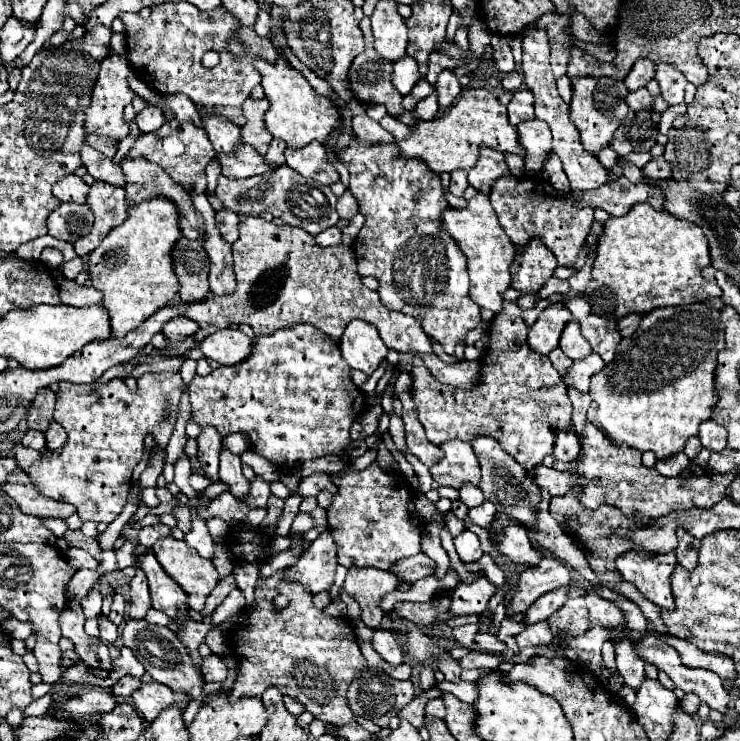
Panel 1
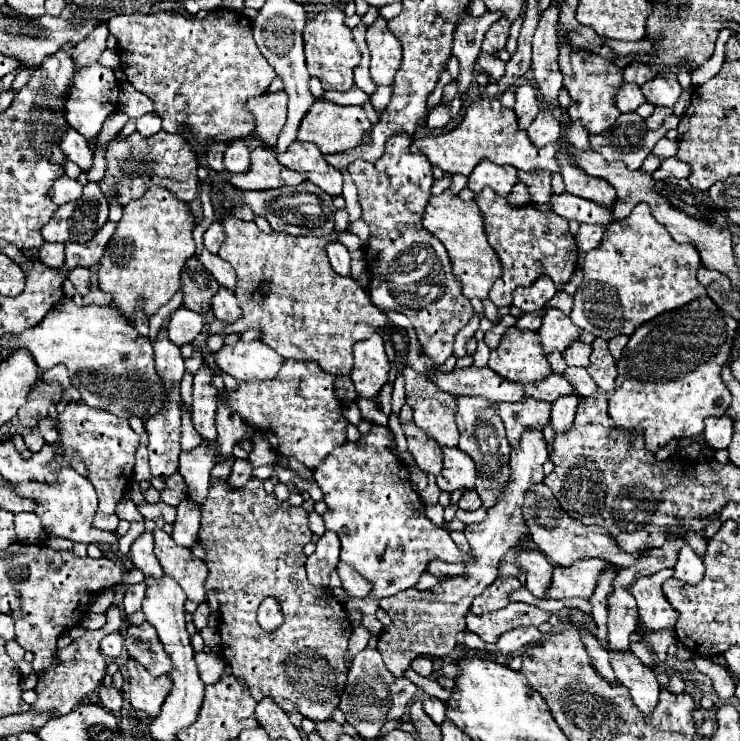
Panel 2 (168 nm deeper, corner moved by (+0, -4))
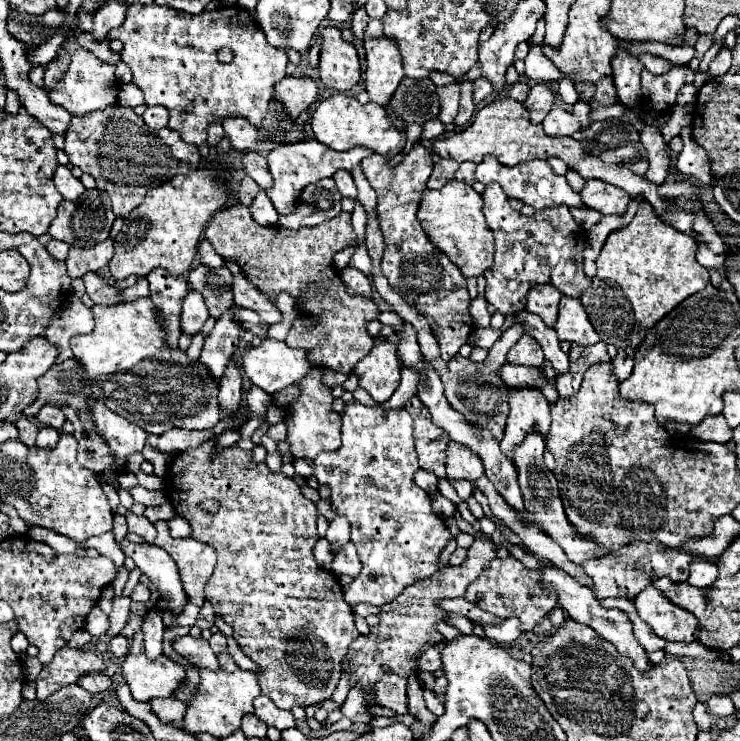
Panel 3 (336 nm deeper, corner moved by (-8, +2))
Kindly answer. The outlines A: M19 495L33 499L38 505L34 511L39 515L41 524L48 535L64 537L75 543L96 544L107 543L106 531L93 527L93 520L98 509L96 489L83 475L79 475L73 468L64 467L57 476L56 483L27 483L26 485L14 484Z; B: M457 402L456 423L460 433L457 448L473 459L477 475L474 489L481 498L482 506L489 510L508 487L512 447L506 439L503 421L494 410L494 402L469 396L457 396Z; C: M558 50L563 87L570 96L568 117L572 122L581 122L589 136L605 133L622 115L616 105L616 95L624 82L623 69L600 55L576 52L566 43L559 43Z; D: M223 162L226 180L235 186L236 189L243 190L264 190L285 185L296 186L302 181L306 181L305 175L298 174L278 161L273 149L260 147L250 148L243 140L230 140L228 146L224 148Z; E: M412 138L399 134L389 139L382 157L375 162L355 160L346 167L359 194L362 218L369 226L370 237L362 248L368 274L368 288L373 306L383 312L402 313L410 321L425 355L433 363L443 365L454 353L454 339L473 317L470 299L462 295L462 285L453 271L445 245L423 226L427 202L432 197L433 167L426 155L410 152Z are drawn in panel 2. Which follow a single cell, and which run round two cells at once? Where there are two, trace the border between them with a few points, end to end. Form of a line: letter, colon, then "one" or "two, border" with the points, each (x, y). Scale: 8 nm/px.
A: one
B: one
C: one
D: two, border (252, 148), (249, 152), (249, 166), (244, 171), (225, 172)
E: one

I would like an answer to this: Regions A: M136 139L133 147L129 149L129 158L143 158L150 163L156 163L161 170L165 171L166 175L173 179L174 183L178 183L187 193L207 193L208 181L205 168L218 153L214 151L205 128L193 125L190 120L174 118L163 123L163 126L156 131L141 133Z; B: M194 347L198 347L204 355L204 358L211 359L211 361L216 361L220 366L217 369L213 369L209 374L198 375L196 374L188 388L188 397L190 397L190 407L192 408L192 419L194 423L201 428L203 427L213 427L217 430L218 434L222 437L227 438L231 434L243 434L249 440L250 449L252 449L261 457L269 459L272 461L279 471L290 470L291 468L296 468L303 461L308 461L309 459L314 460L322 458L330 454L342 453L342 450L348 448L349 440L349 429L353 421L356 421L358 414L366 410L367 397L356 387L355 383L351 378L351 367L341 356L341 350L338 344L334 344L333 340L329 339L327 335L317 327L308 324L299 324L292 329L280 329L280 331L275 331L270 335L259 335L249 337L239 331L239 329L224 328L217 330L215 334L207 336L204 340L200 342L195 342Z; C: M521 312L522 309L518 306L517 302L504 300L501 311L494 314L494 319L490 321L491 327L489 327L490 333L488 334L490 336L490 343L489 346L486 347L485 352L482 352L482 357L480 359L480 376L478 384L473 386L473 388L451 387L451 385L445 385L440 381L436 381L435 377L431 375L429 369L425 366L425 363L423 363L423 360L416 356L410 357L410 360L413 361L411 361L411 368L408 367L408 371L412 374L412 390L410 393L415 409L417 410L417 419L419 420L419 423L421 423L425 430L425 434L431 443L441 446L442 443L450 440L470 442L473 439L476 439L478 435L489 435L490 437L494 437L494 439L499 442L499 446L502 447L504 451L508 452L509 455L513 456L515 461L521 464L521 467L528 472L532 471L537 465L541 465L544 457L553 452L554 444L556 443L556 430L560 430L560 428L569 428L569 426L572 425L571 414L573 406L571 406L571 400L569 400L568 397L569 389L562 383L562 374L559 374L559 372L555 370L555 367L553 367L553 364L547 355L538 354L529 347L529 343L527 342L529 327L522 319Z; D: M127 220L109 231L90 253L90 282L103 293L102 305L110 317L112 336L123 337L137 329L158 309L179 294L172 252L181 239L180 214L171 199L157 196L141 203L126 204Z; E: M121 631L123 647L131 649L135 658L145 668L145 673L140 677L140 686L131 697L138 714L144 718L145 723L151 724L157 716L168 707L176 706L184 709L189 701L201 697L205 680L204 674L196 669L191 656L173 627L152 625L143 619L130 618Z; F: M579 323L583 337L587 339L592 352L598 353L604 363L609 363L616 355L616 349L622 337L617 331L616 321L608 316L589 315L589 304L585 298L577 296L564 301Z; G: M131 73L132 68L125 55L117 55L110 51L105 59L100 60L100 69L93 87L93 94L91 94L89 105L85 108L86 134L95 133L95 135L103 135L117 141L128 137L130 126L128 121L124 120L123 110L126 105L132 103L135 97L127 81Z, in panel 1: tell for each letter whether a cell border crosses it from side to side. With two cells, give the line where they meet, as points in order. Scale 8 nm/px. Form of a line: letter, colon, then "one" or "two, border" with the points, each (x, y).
A: one
B: two, border (254, 338), (252, 350), (242, 361), (220, 366)
C: one
D: one
E: two, border (145, 669), (155, 680), (175, 690), (180, 690), (189, 697)
F: one
G: one

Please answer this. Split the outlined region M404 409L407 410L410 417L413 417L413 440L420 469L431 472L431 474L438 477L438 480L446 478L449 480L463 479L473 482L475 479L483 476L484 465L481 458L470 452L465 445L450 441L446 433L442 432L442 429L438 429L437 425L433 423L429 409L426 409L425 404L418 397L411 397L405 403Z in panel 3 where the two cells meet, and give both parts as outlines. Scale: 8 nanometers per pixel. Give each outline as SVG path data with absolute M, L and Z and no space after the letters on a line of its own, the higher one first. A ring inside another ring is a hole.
M411 397L405 403L405 410L413 417L413 440L417 452L418 466L429 471L438 480L446 478L446 448L450 439L437 425L418 397Z
M450 441L446 448L446 479L463 479L469 482L483 476L484 465L481 458L470 452L465 445Z

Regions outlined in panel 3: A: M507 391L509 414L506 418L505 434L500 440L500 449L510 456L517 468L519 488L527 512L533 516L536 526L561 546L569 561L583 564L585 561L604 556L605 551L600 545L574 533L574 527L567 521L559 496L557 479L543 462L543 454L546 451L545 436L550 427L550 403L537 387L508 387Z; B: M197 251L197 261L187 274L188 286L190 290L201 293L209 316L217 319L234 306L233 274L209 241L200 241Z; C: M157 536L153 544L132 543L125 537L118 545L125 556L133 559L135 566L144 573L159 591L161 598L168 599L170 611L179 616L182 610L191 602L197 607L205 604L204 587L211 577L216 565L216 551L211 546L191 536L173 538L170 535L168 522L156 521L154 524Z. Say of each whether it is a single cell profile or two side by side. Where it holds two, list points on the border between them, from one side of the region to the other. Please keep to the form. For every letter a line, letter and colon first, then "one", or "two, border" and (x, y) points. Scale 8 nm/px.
A: two, border (544, 436), (537, 429), (531, 429), (509, 454)
B: two, border (196, 263), (206, 267), (224, 267)
C: two, border (153, 544), (160, 546), (176, 564), (181, 588), (188, 601)

